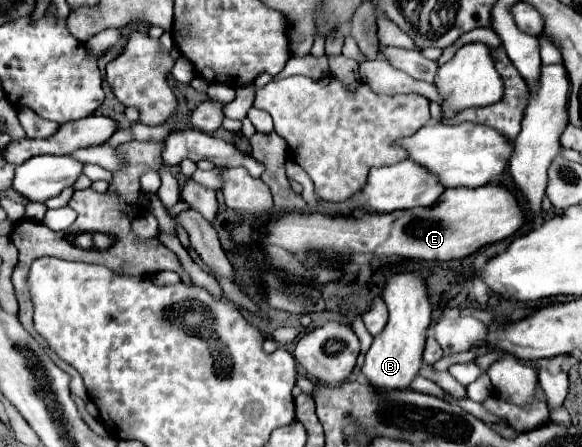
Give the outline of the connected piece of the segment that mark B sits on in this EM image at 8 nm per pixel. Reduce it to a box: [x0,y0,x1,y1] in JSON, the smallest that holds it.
[363,272,433,388]

